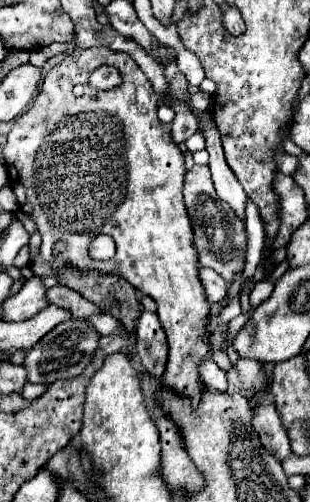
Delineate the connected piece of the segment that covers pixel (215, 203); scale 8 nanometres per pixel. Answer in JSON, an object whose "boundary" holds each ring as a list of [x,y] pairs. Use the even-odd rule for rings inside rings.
{"boundary":[[[193,165],[193,169],[187,171],[183,199],[185,199],[187,215],[193,225],[193,245],[197,249],[201,267],[215,269],[227,283],[243,275],[245,253],[247,253],[247,231],[241,219],[237,217],[237,213],[217,197],[207,165]]]}

